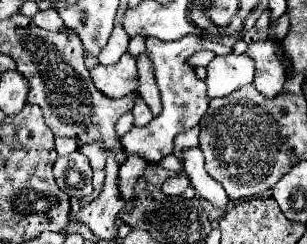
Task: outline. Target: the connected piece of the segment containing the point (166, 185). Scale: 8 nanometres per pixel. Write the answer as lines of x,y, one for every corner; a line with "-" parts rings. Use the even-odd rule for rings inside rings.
180,169
174,177
168,177
164,183
162,183
162,191
166,193
166,195
180,195
186,187
190,185
190,177
188,177
188,173
184,171
184,169

